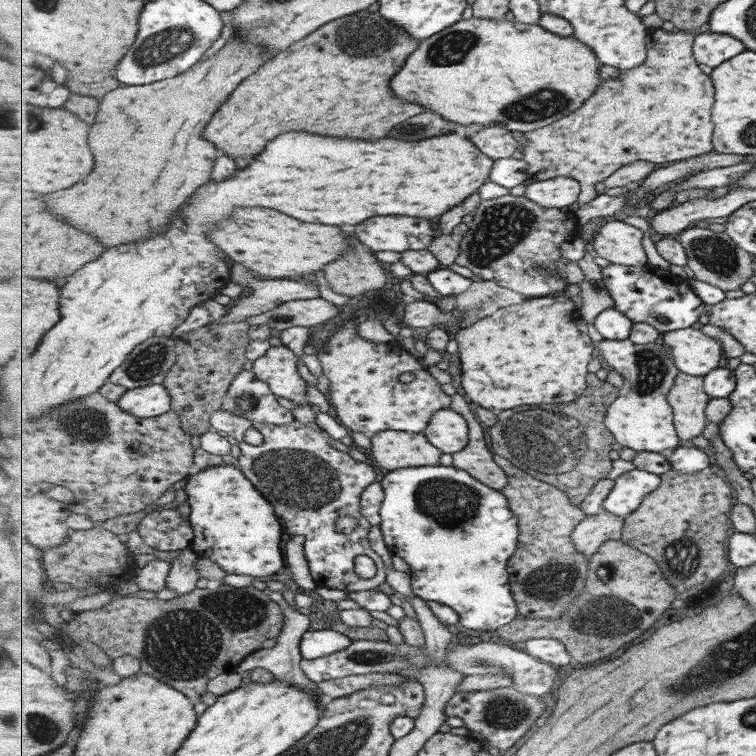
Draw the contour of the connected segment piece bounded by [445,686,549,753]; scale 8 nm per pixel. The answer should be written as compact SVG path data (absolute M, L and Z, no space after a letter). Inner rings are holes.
M503 687L491 690L459 691L445 706L445 716L459 717L465 722L469 733L481 732L490 746L497 748L500 753L511 750L547 712L547 704L542 697L527 694L515 687Z

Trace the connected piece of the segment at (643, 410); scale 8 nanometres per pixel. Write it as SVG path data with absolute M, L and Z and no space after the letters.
M663 336L649 344L639 344L627 340L607 340L603 338L595 344L597 356L605 366L615 369L625 379L620 387L620 395L611 404L607 414L607 426L617 442L625 448L637 452L670 452L683 445L674 423L674 407L667 394L670 394L679 376L671 348L665 345Z

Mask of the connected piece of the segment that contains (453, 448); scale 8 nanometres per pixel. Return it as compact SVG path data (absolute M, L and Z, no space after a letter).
M445 408L431 418L429 428L426 428L423 434L427 434L427 439L444 453L453 455L467 448L470 426L459 411Z

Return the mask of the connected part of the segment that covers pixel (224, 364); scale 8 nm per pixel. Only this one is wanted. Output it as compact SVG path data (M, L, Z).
M249 322L211 323L198 328L192 333L180 337L170 336L175 340L177 360L167 372L167 378L162 380L163 386L171 393L171 410L181 416L183 428L190 436L210 432L212 428L211 415L221 409L231 383L243 371L247 362L247 347L249 338Z

